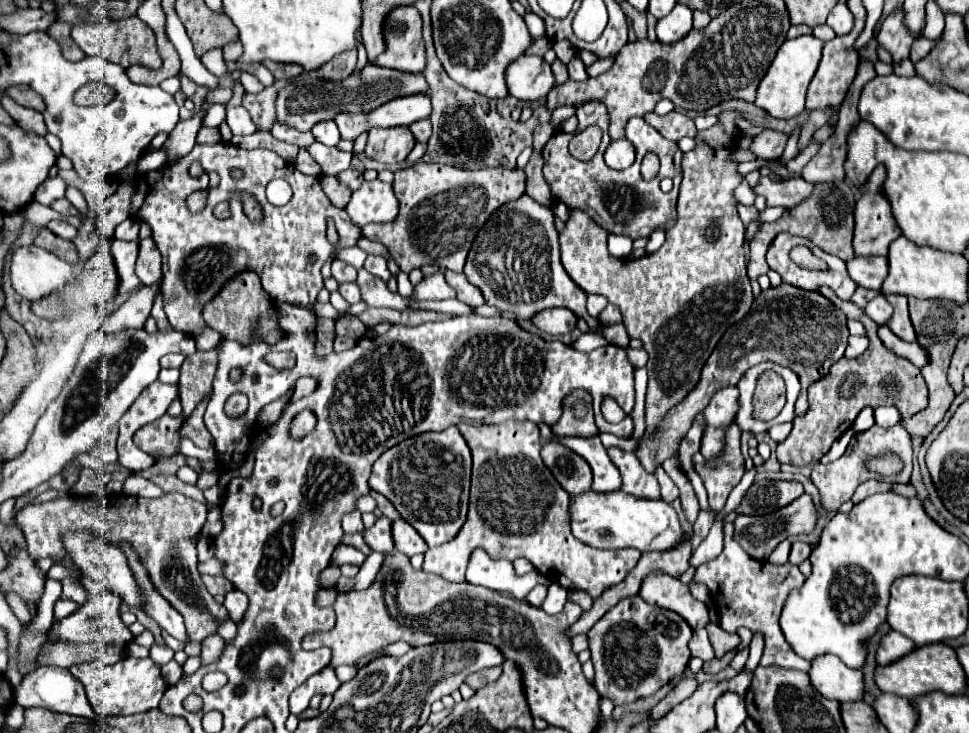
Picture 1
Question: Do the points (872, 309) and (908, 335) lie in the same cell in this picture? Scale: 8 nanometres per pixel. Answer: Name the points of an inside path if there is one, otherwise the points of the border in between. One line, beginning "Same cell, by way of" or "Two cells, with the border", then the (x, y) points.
Two cells, with the border (884, 295), (885, 299), (893, 306), (894, 309), (894, 312), (892, 312), (891, 320), (888, 320), (888, 326)

